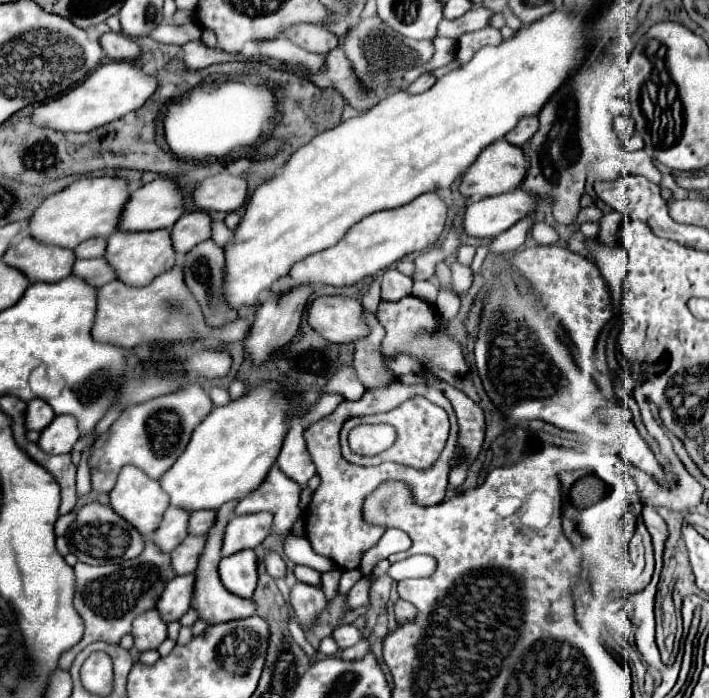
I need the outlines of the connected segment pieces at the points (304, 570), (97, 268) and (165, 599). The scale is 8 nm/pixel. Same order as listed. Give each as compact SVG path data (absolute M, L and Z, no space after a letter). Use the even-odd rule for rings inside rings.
M295 566L295 576L299 582L303 584L311 584L311 586L317 586L321 588L321 582L319 582L319 572L309 568L309 566Z
M91 258L91 260L77 260L73 266L73 274L81 276L89 284L101 288L107 282L113 282L117 278L115 270L107 264L105 258Z
M195 574L175 576L167 584L167 588L157 604L157 610L163 614L165 622L179 620L191 608L193 590L195 590Z

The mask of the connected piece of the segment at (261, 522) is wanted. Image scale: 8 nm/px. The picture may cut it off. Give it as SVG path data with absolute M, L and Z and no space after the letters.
M267 512L233 516L225 528L221 554L231 556L245 548L257 548L271 534L271 524L273 516Z

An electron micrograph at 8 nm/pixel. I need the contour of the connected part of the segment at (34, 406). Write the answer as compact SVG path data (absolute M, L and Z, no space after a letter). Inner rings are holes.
M39 398L29 402L29 408L27 408L27 430L39 430L41 432L43 428L47 428L53 422L53 418L55 418L55 412L53 412L53 408L47 402L43 402Z

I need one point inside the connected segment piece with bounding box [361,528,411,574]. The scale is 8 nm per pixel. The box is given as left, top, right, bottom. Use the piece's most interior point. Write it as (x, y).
(392, 541)

